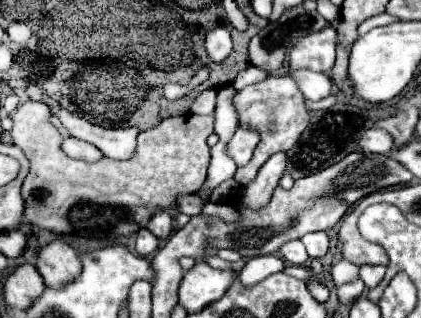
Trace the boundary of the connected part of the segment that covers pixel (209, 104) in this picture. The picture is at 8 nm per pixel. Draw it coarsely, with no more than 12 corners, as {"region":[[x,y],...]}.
{"region":[[215,90],[201,92],[191,114],[213,114]]}

